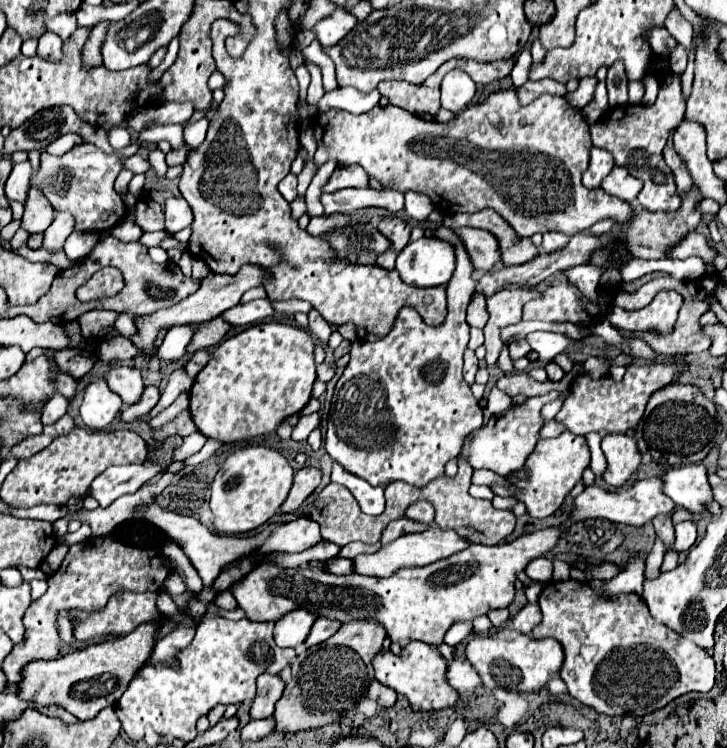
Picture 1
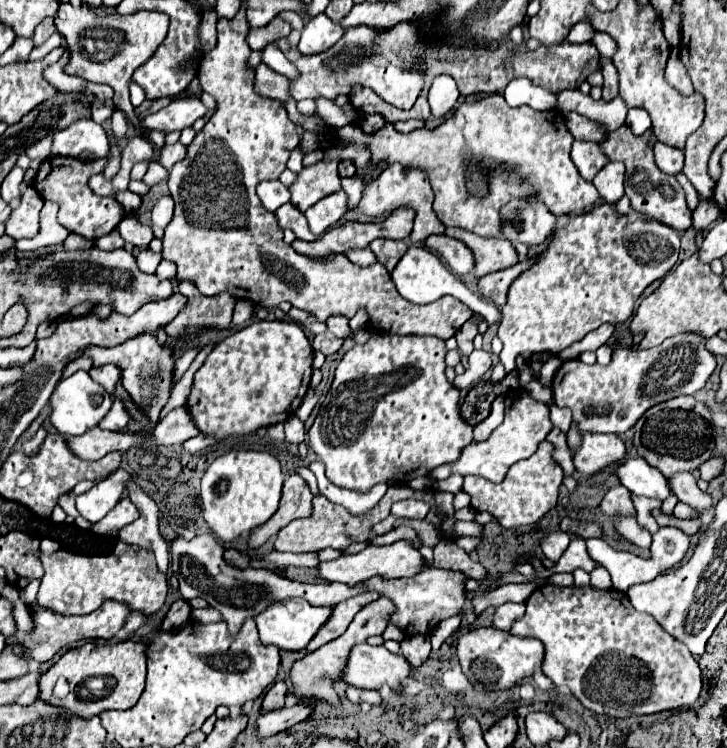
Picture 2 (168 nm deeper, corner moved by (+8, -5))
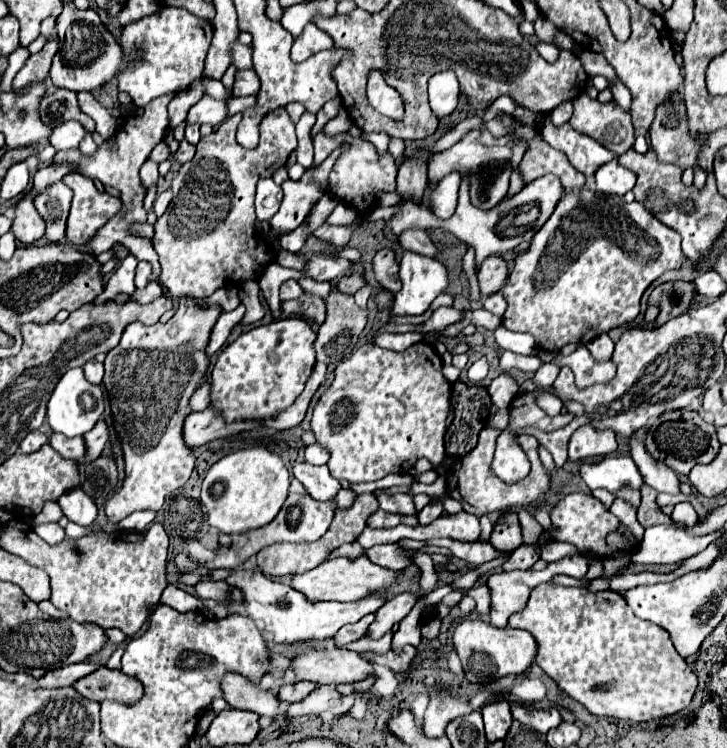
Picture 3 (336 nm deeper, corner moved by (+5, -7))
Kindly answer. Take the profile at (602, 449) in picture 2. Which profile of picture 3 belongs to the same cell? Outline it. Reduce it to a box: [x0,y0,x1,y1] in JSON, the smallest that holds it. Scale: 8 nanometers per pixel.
[568,424,618,462]

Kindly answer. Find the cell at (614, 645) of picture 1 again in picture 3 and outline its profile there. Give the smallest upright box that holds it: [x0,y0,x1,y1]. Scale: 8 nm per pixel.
[510,584,698,722]

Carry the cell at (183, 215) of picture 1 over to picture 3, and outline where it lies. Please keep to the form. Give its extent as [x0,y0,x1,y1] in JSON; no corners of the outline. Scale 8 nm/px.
[154,190,172,218]

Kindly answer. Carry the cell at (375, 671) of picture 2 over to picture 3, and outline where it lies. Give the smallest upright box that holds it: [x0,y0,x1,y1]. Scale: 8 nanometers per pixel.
[290,648,374,684]

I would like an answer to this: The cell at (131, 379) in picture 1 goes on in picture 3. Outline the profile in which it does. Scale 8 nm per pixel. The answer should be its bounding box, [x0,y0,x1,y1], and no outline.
[84,360,104,384]

